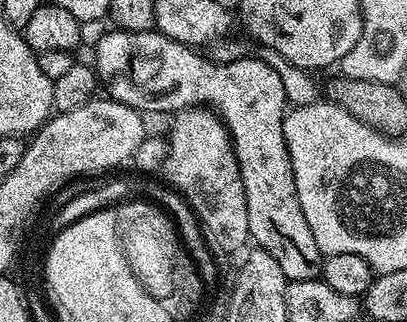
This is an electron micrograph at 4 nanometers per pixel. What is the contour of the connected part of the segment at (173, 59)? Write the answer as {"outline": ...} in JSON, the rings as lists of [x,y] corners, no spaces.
{"outline":[[[110,28],[110,31],[94,46],[92,65],[98,75],[99,83],[104,87],[105,93],[109,97],[113,98],[115,102],[132,107],[143,115],[167,114],[167,116],[170,116],[180,110],[193,110],[195,108],[209,108],[213,110],[222,119],[222,123],[226,126],[226,131],[230,133],[230,142],[233,144],[236,152],[236,164],[240,164],[240,180],[244,180],[244,196],[248,200],[248,228],[250,229],[250,237],[256,243],[257,249],[268,252],[268,256],[272,256],[272,260],[276,260],[276,264],[280,264],[280,272],[284,272],[287,282],[312,280],[319,277],[322,273],[324,256],[312,236],[312,228],[308,228],[308,220],[304,220],[304,208],[300,208],[300,196],[296,196],[296,176],[292,172],[292,156],[288,152],[288,144],[284,140],[284,124],[282,121],[286,119],[288,113],[288,101],[284,92],[283,80],[271,65],[264,60],[260,60],[257,56],[237,58],[231,62],[215,62],[209,57],[206,57],[207,59],[204,58],[200,54],[203,53],[200,53],[195,47],[180,44],[176,40],[158,33],[157,29],[145,30],[144,32],[128,32],[127,30]]]}

